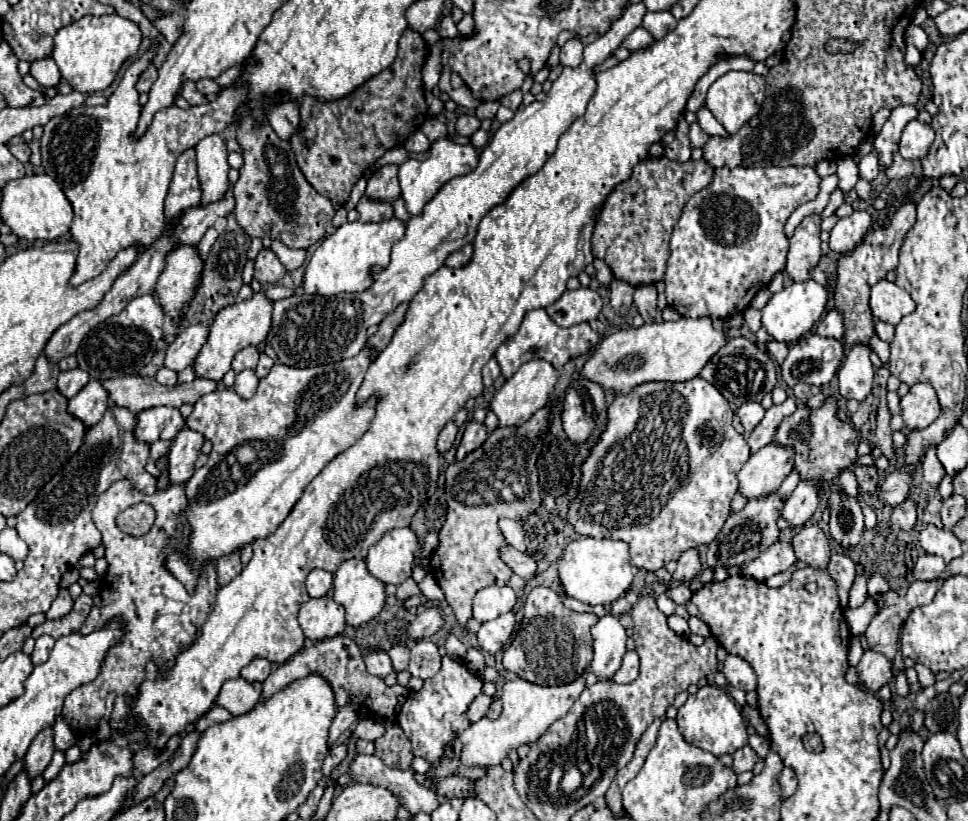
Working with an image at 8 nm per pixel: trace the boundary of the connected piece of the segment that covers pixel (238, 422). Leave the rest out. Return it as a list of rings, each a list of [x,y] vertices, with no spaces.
[[[364,348],[354,358],[316,368],[292,368],[276,362],[270,374],[260,380],[258,392],[250,400],[240,398],[232,388],[218,386],[196,402],[194,414],[188,416],[188,428],[202,432],[204,438],[212,442],[212,452],[208,462],[186,482],[186,496],[190,500],[186,516],[192,524],[190,556],[194,558],[194,566],[190,568],[180,554],[170,554],[166,558],[168,570],[188,588],[188,592],[194,592],[198,564],[202,560],[218,560],[220,556],[242,548],[246,542],[272,534],[290,514],[292,506],[302,496],[304,486],[314,480],[336,454],[350,448],[366,432],[374,418],[374,398],[368,406],[360,408],[356,406],[354,396],[368,370],[368,354],[370,350]]]

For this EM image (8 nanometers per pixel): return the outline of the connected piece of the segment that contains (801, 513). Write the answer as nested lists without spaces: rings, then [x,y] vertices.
[[[800,480],[792,496],[788,498],[782,516],[788,522],[792,522],[794,528],[800,528],[806,520],[812,518],[816,508],[818,508],[818,482]]]

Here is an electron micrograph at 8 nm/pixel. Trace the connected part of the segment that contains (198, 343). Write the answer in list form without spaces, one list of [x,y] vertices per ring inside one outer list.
[[[192,324],[178,332],[176,340],[166,350],[164,366],[170,370],[184,370],[188,364],[196,360],[196,354],[202,350],[204,342],[208,340],[208,324]]]

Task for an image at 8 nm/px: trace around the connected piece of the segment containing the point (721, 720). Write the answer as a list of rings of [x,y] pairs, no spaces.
[[[704,686],[694,696],[690,696],[686,700],[686,704],[678,710],[676,722],[678,722],[682,736],[690,744],[694,744],[702,750],[708,750],[716,756],[734,754],[734,750],[748,744],[748,730],[746,730],[746,722],[742,718],[740,708],[736,706],[734,700],[730,700],[726,696],[726,692],[722,692],[716,686]]]

